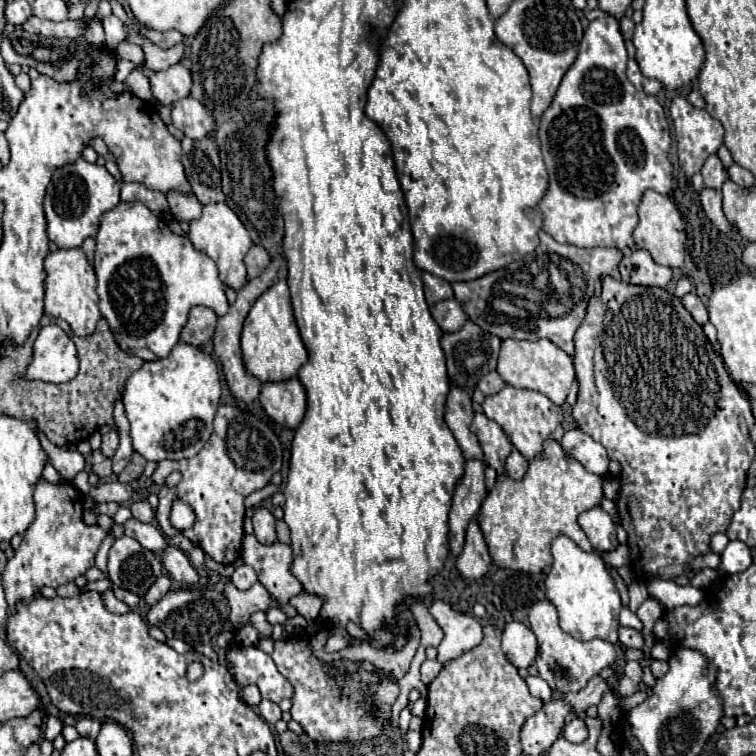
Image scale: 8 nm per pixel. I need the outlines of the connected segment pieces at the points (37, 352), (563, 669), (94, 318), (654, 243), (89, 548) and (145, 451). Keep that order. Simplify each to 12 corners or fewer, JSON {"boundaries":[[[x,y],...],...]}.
{"boundaries":[[[58,324],[34,342],[24,378],[62,384],[78,374],[76,346]],[[552,602],[530,610],[536,668],[560,694],[582,690],[616,660],[610,642],[558,626]],[[82,248],[44,260],[44,314],[90,336],[96,274]],[[642,196],[634,242],[656,264],[684,264],[684,222],[668,196]],[[38,480],[4,570],[10,612],[94,566],[106,536],[72,484]],[[178,342],[124,390],[134,450],[198,454],[212,434],[220,374]]]}

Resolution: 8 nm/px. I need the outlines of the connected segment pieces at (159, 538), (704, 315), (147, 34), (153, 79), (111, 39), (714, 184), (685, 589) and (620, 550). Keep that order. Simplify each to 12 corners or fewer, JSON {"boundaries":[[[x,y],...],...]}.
{"boundaries":[[[126,522],[126,536],[154,554],[168,546],[166,536],[152,524]],[[694,292],[682,296],[684,308],[700,326],[708,310]],[[140,26],[140,34],[160,48],[172,48],[184,40],[178,30],[156,32]],[[178,62],[154,73],[155,99],[170,106],[190,94],[192,74]],[[114,14],[104,18],[108,48],[128,38],[128,26]],[[712,154],[702,166],[706,188],[720,190],[728,172]],[[650,578],[648,592],[668,610],[704,600],[694,586]],[[627,545],[604,553],[604,560],[615,568],[630,563]]]}

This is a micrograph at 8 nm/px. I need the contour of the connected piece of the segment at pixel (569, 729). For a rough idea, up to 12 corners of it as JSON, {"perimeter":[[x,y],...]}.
{"perimeter":[[574,716],[566,722],[562,736],[578,744],[588,738],[582,718]]}

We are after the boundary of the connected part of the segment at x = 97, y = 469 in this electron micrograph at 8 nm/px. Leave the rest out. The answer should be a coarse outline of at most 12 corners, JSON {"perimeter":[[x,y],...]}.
{"perimeter":[[92,452],[92,472],[98,478],[112,474],[110,458]]}

